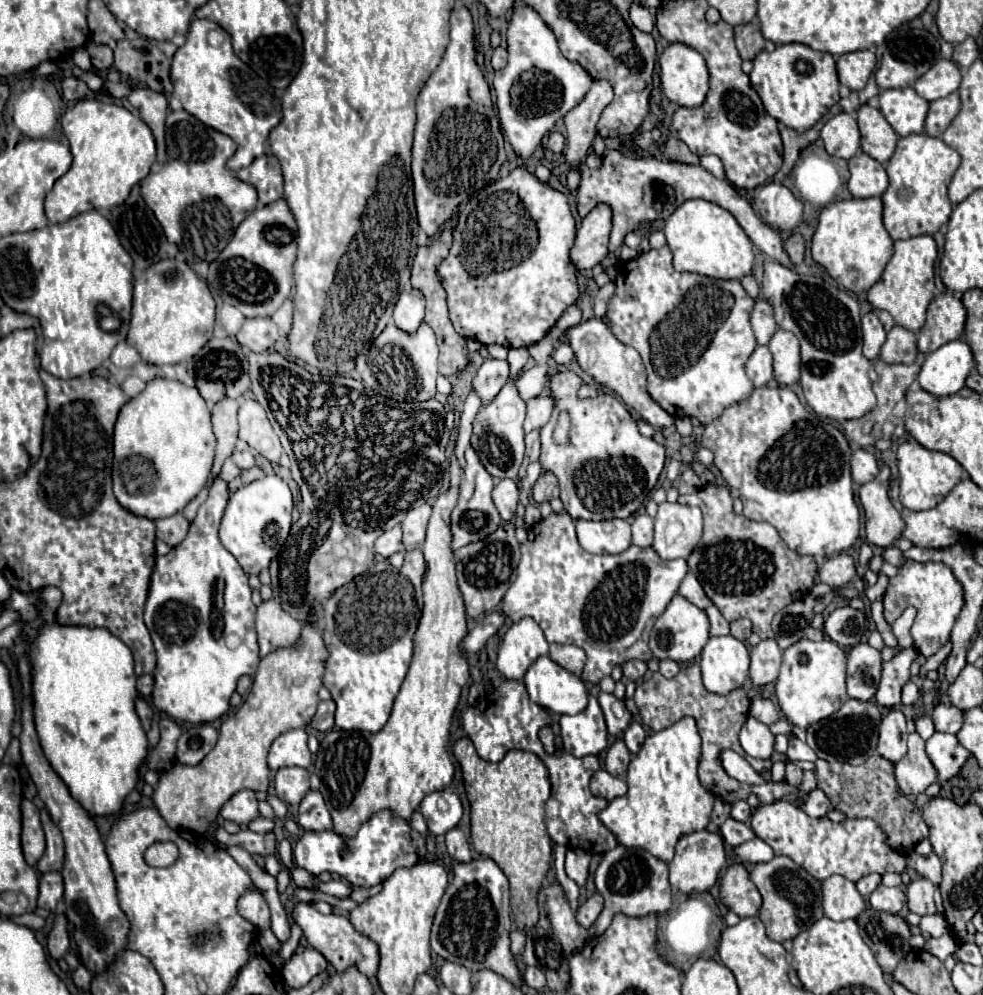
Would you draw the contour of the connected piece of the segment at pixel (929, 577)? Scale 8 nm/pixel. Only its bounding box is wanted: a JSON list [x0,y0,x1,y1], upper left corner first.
[883,559,963,657]

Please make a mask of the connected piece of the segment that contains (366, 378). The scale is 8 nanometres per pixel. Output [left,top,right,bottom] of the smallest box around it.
[363,323,437,401]

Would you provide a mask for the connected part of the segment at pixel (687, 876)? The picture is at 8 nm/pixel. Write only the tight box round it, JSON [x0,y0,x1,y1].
[669,831,727,895]

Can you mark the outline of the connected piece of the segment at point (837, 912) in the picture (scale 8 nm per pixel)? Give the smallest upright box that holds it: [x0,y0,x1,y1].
[823,875,865,919]

